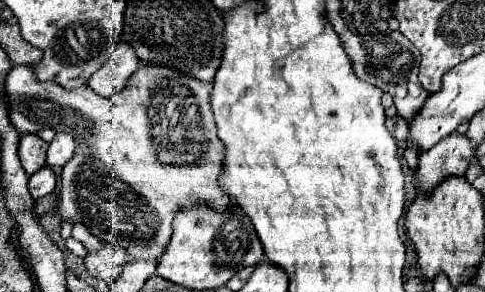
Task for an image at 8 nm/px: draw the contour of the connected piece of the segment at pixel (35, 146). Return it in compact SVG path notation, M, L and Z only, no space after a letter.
M20 134L18 158L28 176L32 176L36 170L46 166L46 150L48 150L48 142L44 142L40 136Z

